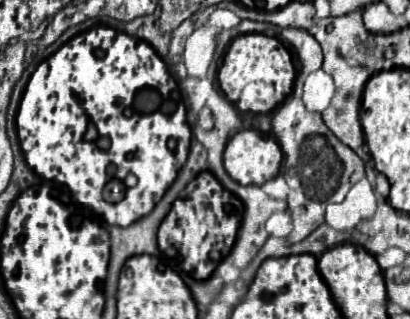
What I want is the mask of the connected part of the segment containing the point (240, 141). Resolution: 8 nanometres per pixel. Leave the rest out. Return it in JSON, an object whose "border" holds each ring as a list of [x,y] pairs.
{"border":[[[242,129],[234,133],[224,151],[224,167],[228,175],[240,185],[262,185],[274,179],[280,171],[280,163],[282,163],[280,145],[272,135],[264,135],[258,129]]]}

